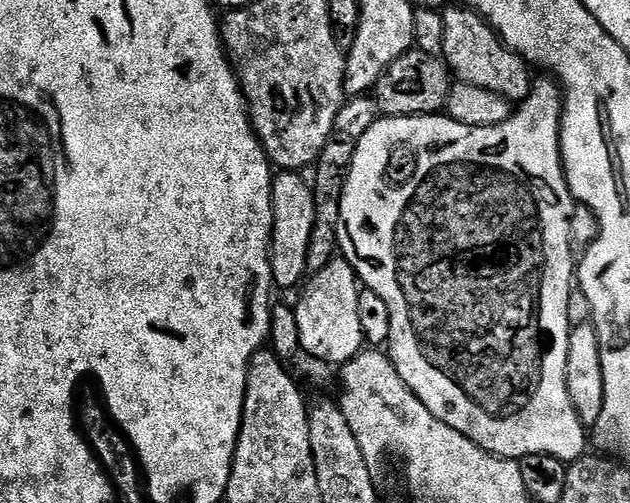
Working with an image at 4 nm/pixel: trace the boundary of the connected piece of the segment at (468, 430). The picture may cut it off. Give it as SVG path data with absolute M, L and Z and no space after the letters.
M554 78L535 79L526 100L511 111L500 126L464 126L449 115L382 116L363 136L357 137L356 154L346 174L344 198L340 206L338 247L341 255L354 268L359 281L372 289L388 306L392 314L392 330L388 355L400 378L444 422L464 438L494 456L517 461L526 455L550 455L563 462L573 462L588 448L588 432L568 398L568 338L570 320L570 287L576 284L576 256L570 249L570 219L576 201L566 181L562 165L562 89Z

